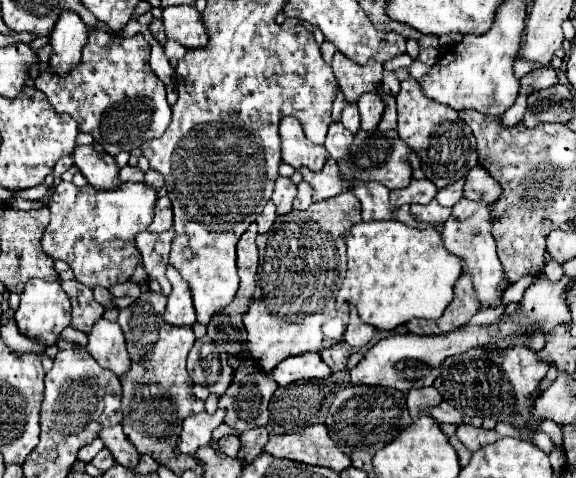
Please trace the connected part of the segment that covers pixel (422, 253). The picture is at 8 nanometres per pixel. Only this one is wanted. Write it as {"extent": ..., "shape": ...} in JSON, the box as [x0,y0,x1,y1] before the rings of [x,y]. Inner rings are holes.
{"extent":[337,220,461,330],"shape":[[[399,220],[385,222],[359,222],[347,232],[347,276],[339,290],[337,300],[357,308],[359,318],[377,330],[395,330],[413,318],[437,320],[453,300],[453,286],[461,276],[461,260],[451,256],[443,244],[441,234],[429,226],[427,230],[415,230]]]}

